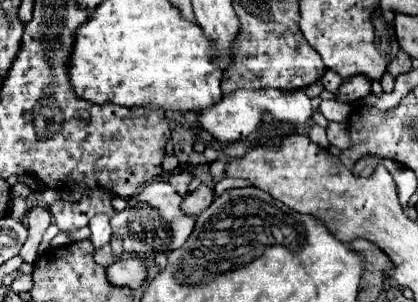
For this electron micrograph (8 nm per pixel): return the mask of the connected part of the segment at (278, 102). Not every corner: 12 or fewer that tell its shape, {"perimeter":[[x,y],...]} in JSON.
{"perimeter":[[238,89],[202,109],[200,127],[220,143],[252,135],[264,111],[304,125],[304,91]]}

